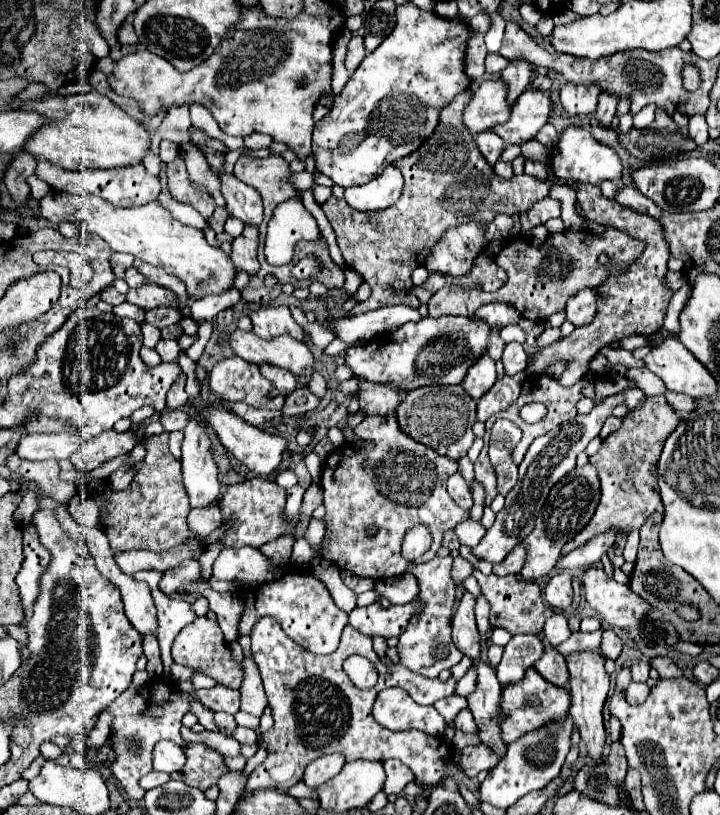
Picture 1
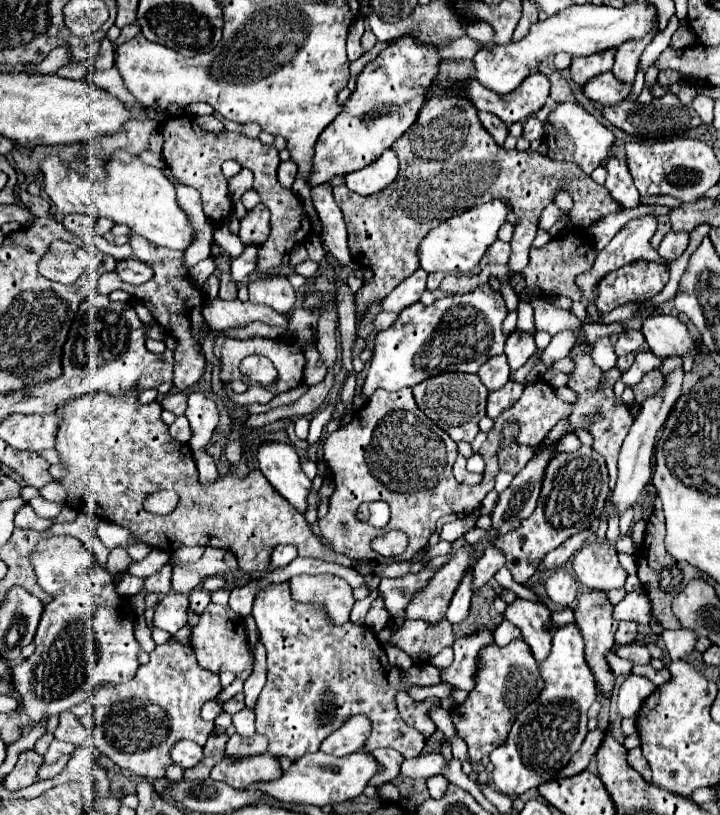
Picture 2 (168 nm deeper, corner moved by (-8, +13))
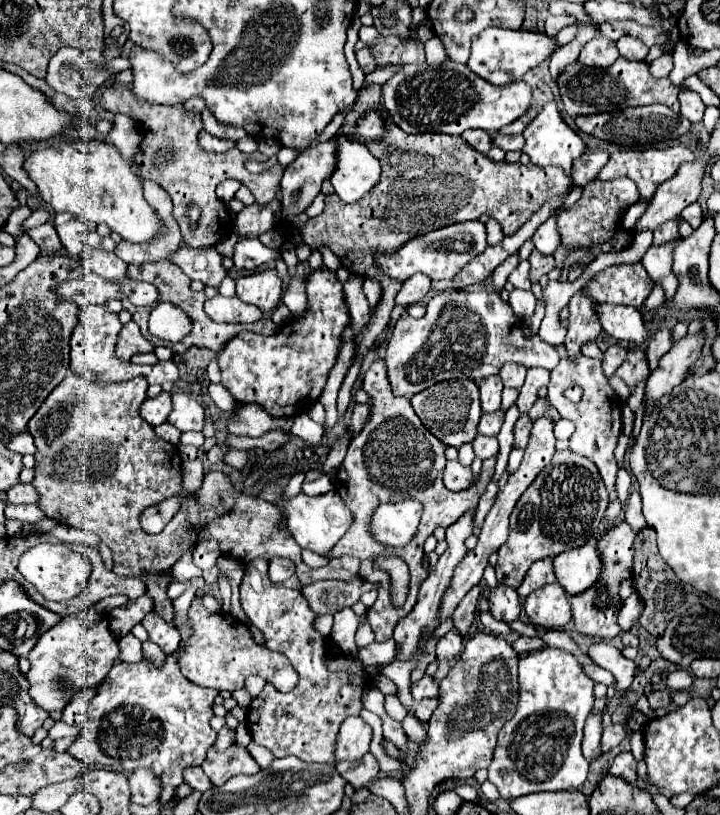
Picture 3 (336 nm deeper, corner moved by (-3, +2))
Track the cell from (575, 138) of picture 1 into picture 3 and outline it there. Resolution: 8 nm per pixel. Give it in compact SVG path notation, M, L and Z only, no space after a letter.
M551 101L547 105L543 105L543 109L537 113L537 117L527 125L527 129L523 131L525 137L525 145L523 145L523 153L527 153L531 157L531 163L537 167L547 167L547 165L559 165L563 167L567 173L571 173L571 165L573 161L583 155L587 151L585 143L581 141L581 137L569 129L565 125L565 121L561 119L557 105Z

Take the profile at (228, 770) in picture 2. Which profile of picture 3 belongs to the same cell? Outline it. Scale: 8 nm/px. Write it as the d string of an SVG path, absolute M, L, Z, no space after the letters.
M233 743L225 751L215 751L215 747L209 747L207 757L203 761L203 771L213 785L223 785L235 775L257 773L259 765L245 747Z

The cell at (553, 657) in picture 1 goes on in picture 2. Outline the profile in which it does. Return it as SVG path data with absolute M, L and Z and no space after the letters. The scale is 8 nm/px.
M516 598L514 604L506 608L504 616L506 620L510 620L514 626L522 630L522 638L532 648L534 658L538 662L546 660L552 648L552 634L550 628L546 626L550 624L552 612L544 604Z

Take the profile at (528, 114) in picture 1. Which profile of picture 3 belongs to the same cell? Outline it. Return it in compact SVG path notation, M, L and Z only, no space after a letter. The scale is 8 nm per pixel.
M445 61L441 65L403 65L383 85L383 107L389 119L409 133L461 135L467 129L495 133L519 119L531 105L531 87L523 81L495 87L475 75L467 65Z

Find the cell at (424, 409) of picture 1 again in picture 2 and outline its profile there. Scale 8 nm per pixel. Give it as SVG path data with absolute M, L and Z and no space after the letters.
M448 372L448 374L438 374L422 384L416 384L412 388L416 404L420 410L436 422L454 442L472 442L474 436L480 432L479 420L486 415L486 396L488 388L480 382L476 374L458 374L458 372Z

